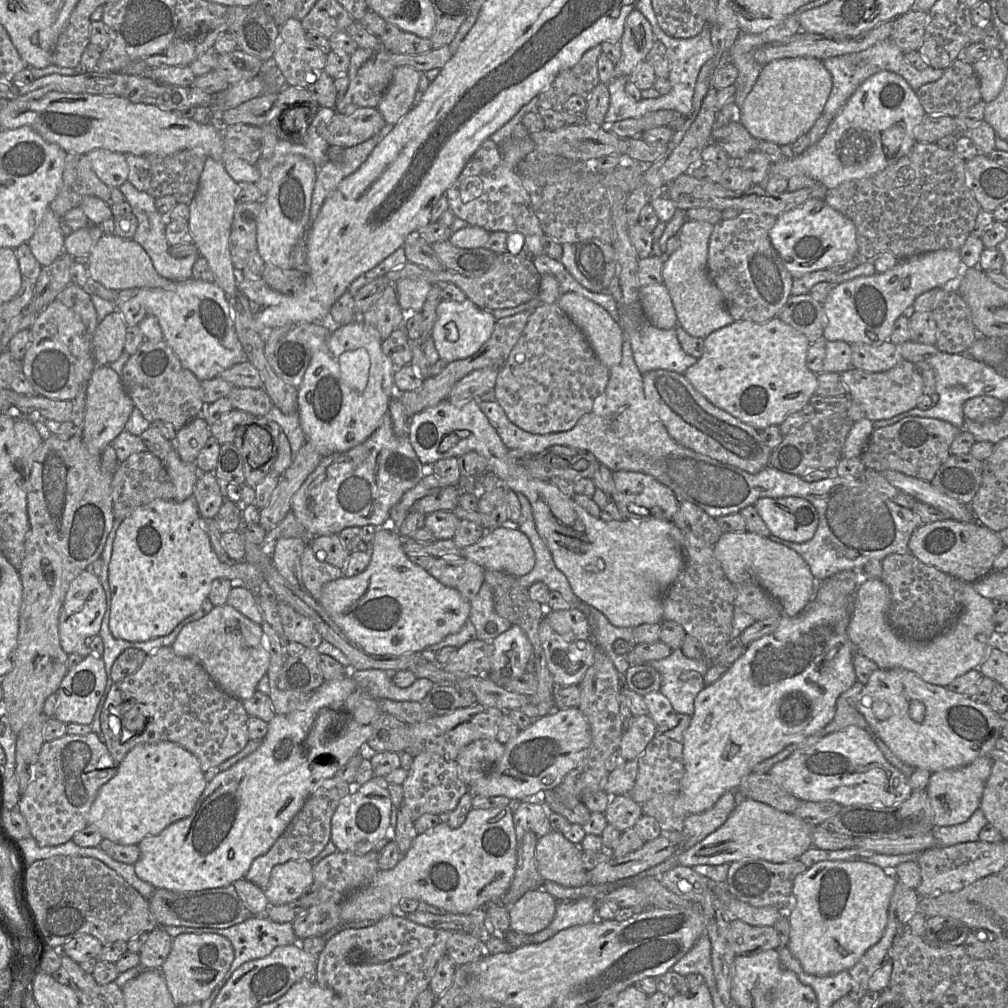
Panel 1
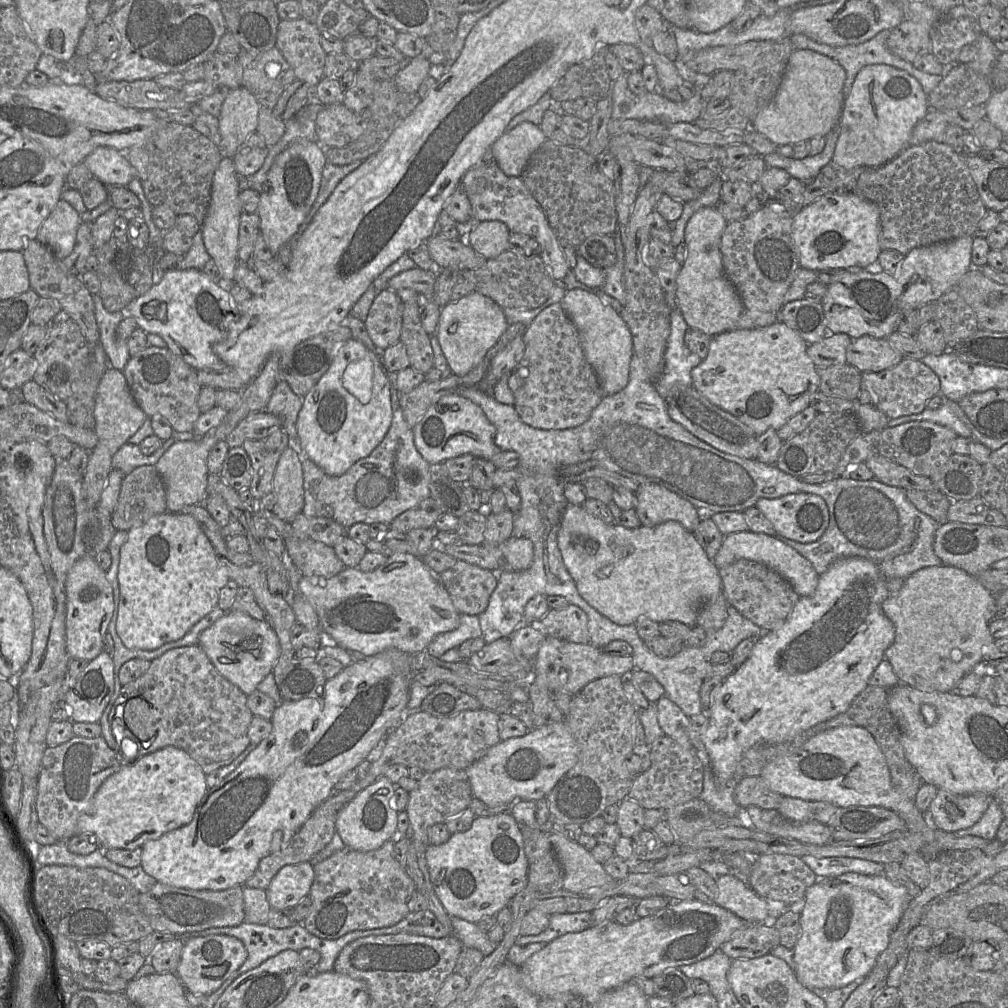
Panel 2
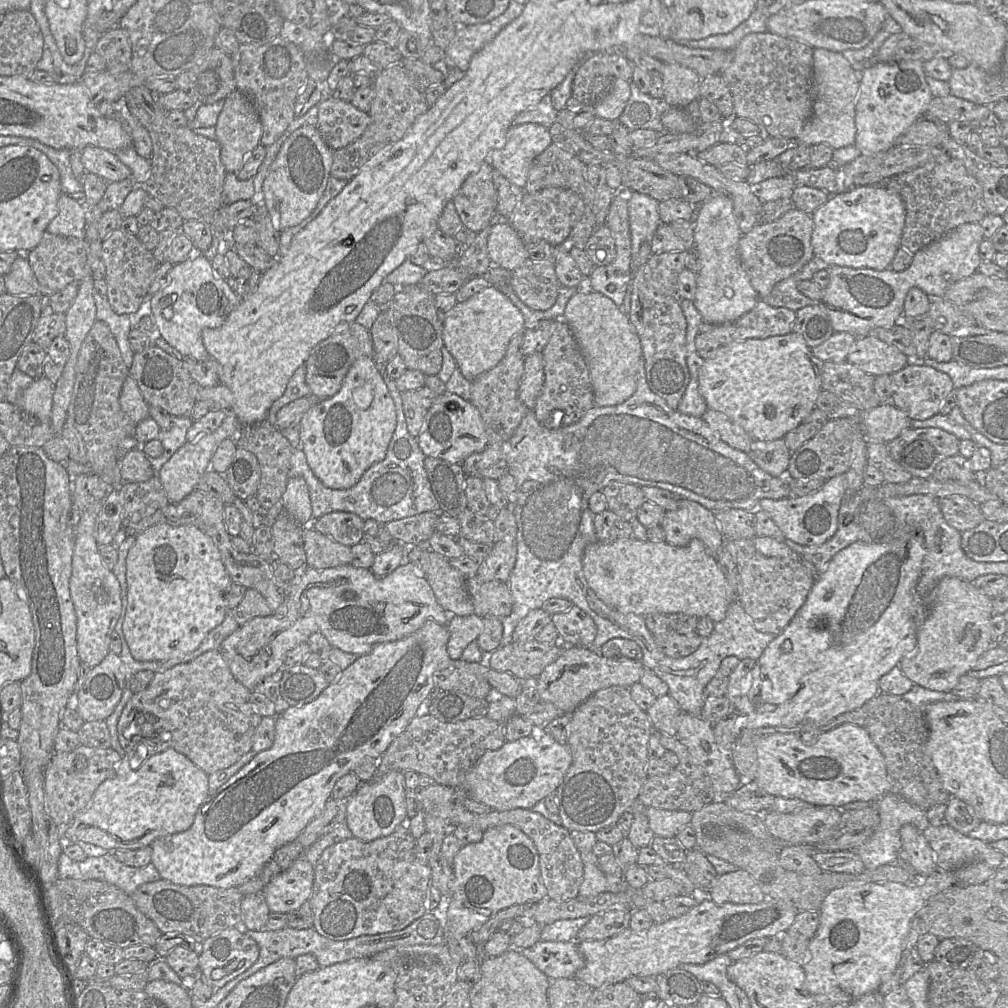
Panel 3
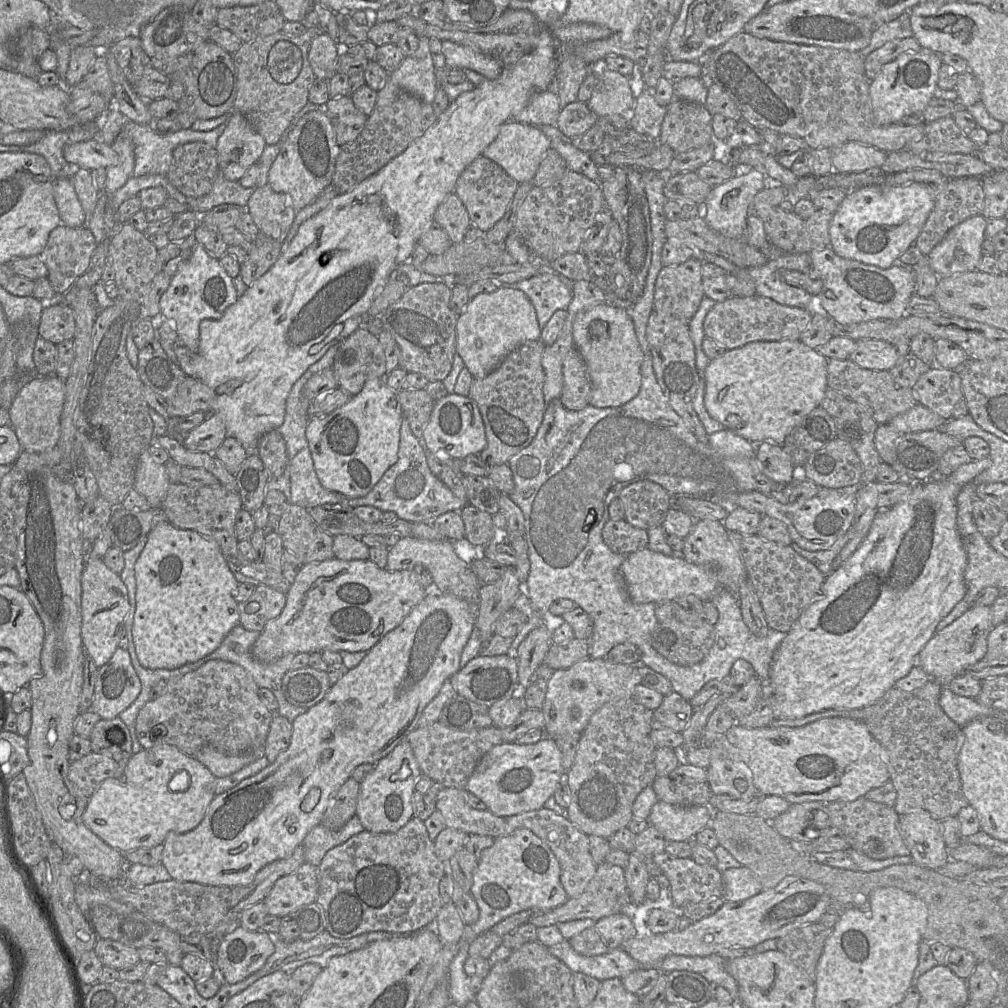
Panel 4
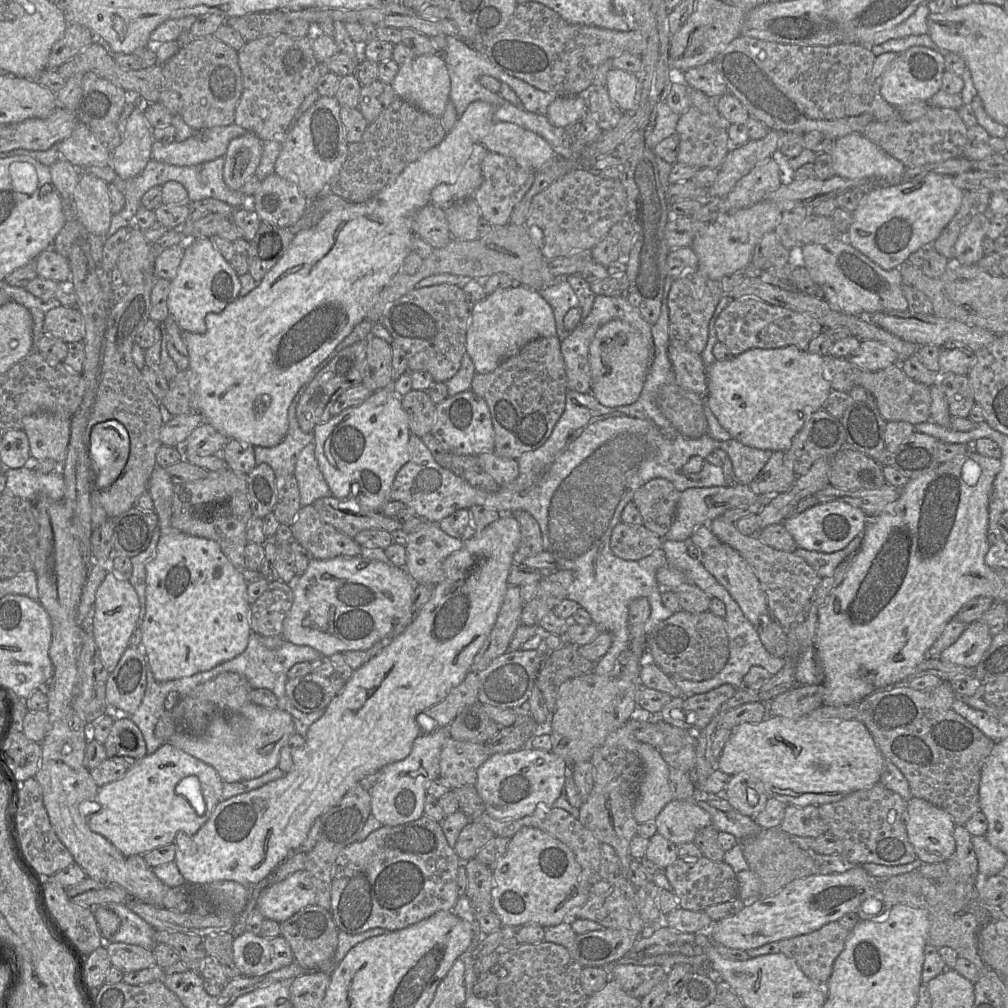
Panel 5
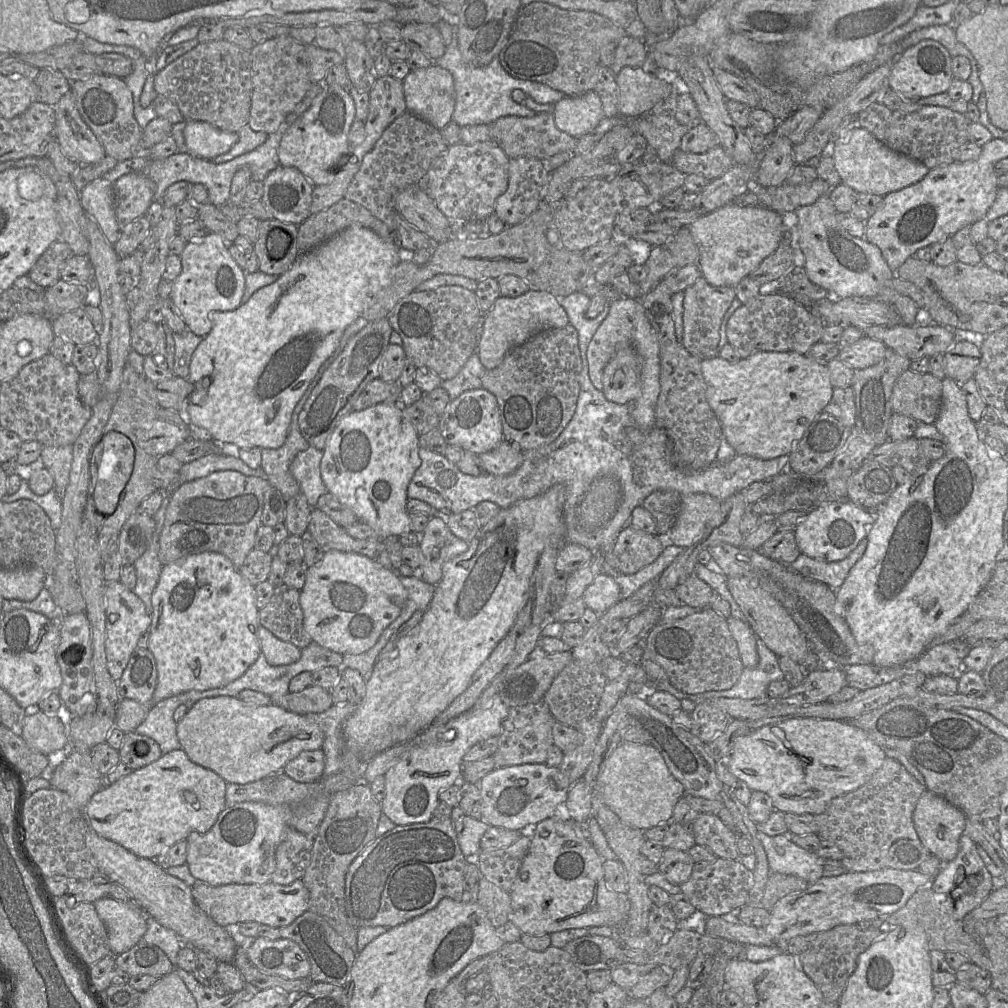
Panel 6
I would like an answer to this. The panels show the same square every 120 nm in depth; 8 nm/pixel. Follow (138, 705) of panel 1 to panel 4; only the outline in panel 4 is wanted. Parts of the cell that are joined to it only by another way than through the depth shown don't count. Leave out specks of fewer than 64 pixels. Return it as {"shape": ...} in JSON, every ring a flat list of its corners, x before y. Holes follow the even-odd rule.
{"shape":[[209,660,194,671,170,678,166,685,166,692,150,699,137,715,136,737,144,750,165,744,191,757,203,747,234,756,263,750,276,713,263,705,258,697,259,688,241,666,224,660]]}

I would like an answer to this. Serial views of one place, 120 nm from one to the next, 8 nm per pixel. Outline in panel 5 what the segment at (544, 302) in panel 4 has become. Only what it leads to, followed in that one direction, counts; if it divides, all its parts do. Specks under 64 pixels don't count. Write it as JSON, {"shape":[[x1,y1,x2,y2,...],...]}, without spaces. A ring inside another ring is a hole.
{"shape":[[560,278,554,285,538,291,552,307,557,329,556,336,563,339,570,332,564,327,564,316,569,309,579,306,575,292,565,278]]}

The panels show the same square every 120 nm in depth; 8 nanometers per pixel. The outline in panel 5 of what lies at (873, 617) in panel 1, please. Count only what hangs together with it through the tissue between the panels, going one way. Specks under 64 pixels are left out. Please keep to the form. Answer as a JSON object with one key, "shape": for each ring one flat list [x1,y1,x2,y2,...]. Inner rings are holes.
{"shape":[[982,620,974,621,967,625,958,640,946,648,938,659,976,668,989,649,992,637,988,626]]}

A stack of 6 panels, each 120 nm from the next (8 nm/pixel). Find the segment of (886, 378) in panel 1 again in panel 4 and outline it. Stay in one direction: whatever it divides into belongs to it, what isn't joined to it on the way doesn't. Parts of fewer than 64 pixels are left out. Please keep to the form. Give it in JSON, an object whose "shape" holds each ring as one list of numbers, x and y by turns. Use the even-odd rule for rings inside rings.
{"shape":[[936,365,919,377,911,390,918,404,944,419,953,418,955,405,963,400,960,374]]}

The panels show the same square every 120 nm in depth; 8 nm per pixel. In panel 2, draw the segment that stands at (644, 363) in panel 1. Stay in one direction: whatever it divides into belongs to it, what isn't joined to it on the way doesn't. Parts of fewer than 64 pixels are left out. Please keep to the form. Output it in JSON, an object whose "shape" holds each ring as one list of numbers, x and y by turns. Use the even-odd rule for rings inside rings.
{"shape":[[676,306,670,314,671,331,664,353,664,368,654,382,663,399,668,396,673,386,692,386,691,371,702,361,684,343,684,335,688,328,681,310]]}

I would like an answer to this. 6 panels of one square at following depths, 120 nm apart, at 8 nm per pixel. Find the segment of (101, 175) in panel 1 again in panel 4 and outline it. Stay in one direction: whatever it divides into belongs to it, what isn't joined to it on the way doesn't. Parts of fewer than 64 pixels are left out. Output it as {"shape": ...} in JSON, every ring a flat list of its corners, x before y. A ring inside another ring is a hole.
{"shape":[[97,138,68,145,64,148,63,155,68,163,90,171,119,164,119,157,112,146]]}

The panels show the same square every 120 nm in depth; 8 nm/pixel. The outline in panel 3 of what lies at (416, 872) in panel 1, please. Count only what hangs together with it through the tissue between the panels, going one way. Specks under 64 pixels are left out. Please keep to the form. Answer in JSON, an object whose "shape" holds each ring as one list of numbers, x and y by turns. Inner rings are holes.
{"shape":[[501,825,483,831,481,841,462,846,452,863,453,891,444,932,467,936,498,911,515,904,533,904,547,896,538,851,520,828]]}

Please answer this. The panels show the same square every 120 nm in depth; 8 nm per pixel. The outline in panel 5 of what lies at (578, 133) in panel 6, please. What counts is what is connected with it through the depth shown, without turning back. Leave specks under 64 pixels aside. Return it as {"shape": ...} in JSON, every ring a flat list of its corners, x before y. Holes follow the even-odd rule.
{"shape":[[585,96,558,97,548,106,547,118,552,125,566,129,579,122,587,111]]}

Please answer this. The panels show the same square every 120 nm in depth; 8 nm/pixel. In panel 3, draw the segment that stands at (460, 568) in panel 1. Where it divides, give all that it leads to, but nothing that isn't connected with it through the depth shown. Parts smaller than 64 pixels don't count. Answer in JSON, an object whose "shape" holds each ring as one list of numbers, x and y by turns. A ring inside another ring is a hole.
{"shape":[[473,577,466,578,465,585,473,602,475,615,481,618,504,618,511,614,513,598,506,583,481,582,477,577]]}

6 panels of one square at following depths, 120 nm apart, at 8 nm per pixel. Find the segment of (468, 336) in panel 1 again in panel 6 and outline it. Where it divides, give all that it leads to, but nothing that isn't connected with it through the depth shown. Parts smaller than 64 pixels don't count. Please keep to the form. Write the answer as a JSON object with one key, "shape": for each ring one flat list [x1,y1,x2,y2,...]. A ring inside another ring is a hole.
{"shape":[[530,288,518,297,500,296,489,312,484,313,476,354,486,370,497,367,513,348,524,344,536,333,549,328,563,328,569,318,558,298,546,291]]}

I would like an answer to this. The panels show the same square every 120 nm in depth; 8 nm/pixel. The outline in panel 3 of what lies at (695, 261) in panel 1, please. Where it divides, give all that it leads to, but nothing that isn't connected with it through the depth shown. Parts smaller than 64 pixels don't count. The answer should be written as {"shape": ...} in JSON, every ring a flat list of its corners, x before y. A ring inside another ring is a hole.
{"shape":[[713,193,699,206,691,250,695,249,698,254,700,269,697,272,697,286,692,301,703,322,723,324,733,321,750,311,759,300,741,262,741,236,742,232,733,212,733,199,730,196]]}

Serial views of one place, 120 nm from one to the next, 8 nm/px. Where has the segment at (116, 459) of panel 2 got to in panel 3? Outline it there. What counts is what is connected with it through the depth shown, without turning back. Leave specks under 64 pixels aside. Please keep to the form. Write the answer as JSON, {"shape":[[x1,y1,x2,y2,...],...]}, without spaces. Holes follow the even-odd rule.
{"shape":[[188,416,171,417,171,425,165,431,160,431,159,440,163,445,163,453,158,458,150,459,155,474,171,458,171,456,186,443,186,434,193,421]]}

